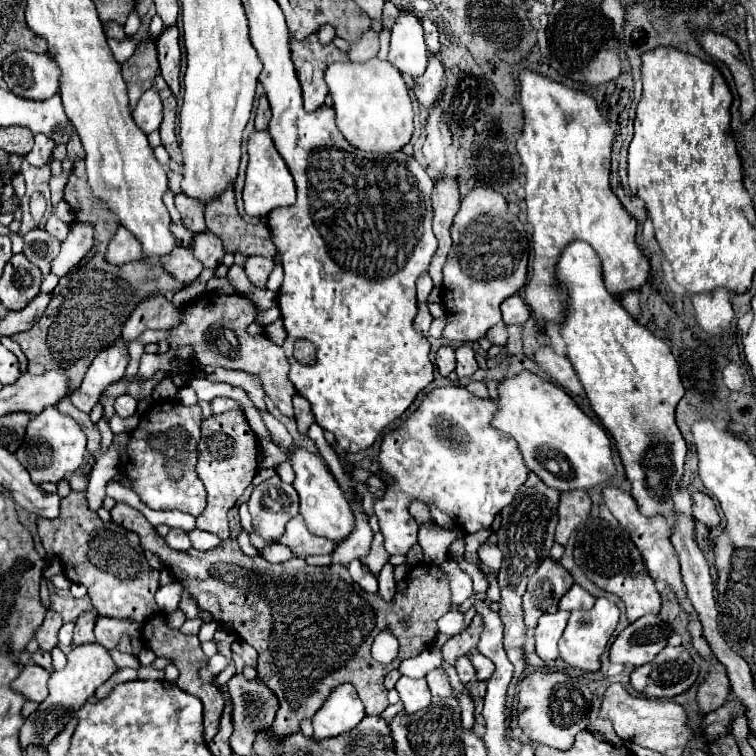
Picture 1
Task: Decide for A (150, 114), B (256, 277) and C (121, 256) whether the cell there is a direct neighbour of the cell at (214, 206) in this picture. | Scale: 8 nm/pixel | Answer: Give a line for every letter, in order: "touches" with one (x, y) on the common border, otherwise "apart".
A: apart
B: touches (261, 255)
C: apart

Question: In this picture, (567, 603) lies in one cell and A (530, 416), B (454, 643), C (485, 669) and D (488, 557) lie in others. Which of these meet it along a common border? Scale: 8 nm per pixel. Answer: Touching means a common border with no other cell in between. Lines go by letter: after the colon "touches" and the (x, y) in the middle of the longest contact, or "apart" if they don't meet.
A: apart
B: apart
C: apart
D: apart

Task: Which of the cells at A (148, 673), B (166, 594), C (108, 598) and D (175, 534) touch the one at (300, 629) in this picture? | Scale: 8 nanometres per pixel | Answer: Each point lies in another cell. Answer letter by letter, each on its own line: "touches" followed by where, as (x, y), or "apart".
A: apart
B: touches (180, 583)
C: touches (131, 531)
D: touches (175, 549)

